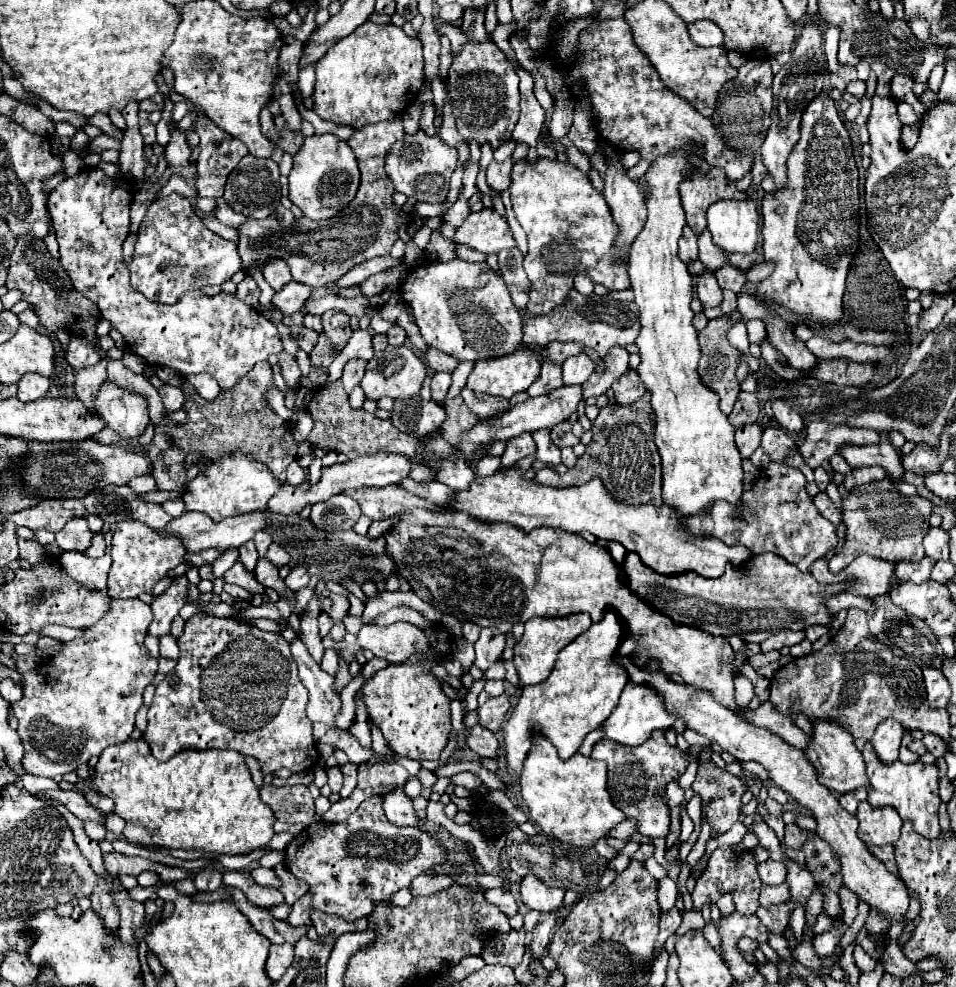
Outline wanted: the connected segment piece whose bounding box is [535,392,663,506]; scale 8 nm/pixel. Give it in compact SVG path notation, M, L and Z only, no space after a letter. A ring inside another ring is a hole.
M647 392L641 400L629 406L607 404L601 408L597 420L591 426L593 440L587 446L585 454L577 460L577 464L567 470L563 476L555 474L551 468L543 468L537 472L535 480L549 486L579 486L587 484L591 478L599 476L609 490L609 494L625 504L663 504L661 498L661 458L657 446L653 442L655 428L655 412L651 410L651 394Z

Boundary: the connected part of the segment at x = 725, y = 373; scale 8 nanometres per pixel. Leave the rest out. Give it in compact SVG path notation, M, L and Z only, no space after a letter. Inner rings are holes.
M721 316L715 320L709 320L709 324L699 332L699 342L701 342L701 362L699 362L699 376L701 382L705 386L709 386L715 394L719 394L721 398L721 410L725 414L731 414L735 398L739 394L739 380L737 380L737 364L739 364L739 356L741 352L737 348L733 348L727 338L725 332L729 330L729 316ZM707 360L707 362L703 362Z

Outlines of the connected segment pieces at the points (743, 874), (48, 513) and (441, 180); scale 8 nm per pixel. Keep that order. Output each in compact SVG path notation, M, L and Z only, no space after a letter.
M743 844L737 846L719 846L709 860L709 866L705 874L697 880L697 886L693 890L693 904L697 910L701 910L705 904L711 906L717 902L725 892L733 894L733 902L739 914L755 914L759 908L759 890L761 890L761 878L757 874L757 862L751 850L747 850Z
M41 500L35 508L9 514L7 520L13 520L17 526L29 530L51 530L59 532L71 518L85 516L83 500Z
M417 132L413 136L405 136L397 140L385 154L385 170L387 176L393 180L397 192L405 194L407 198L415 198L417 202L445 202L449 192L449 178L457 168L457 150L441 142L437 136L427 136L425 132Z

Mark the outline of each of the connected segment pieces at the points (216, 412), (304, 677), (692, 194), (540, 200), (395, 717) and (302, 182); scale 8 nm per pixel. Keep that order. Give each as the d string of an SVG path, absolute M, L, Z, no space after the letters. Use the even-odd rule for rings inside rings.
M259 362L249 374L245 374L235 388L231 390L221 390L219 396L215 400L205 400L199 394L191 394L185 396L183 402L183 410L187 412L187 420L181 424L157 424L155 426L155 436L151 440L151 444L147 448L141 448L141 452L147 456L147 460L153 464L153 478L159 486L159 490L179 490L185 482L173 482L173 462L177 460L177 452L179 448L183 452L199 452L203 458L207 460L217 460L221 456L225 456L227 452L241 452L241 454L249 454L251 458L263 462L275 476L275 480L279 484L285 482L285 472L279 472L279 428L283 428L283 422L279 420L279 416L273 412L273 408L267 404L265 400L265 392L273 388L273 370L269 362Z
M301 638L291 642L291 654L299 668L299 678L303 686L309 690L309 704L307 704L307 718L311 722L323 722L327 726L335 724L335 716L341 710L341 698L333 692L331 684L335 682L333 676L325 674L319 664L311 658Z
M711 168L707 174L695 172L687 176L681 186L681 204L687 214L687 224L699 236L705 226L705 212L717 200L743 200L745 192L735 188L735 182L725 178L721 168Z
M525 156L513 162L509 190L513 212L529 238L529 254L525 256L525 272L531 282L527 314L547 314L553 306L559 306L573 288L577 274L589 274L593 282L609 290L627 290L631 286L627 268L611 250L619 226L613 222L603 194L593 188L577 166L541 156L531 162Z
M397 606L381 616L377 616L371 624L393 624L393 622L409 622L419 626L429 640L429 648L423 654L413 654L407 662L399 666L387 666L379 670L365 686L363 686L363 700L367 704L369 718L381 728L387 744L399 756L409 756L413 760L439 760L441 750L447 746L447 738L451 732L451 712L449 712L449 698L445 696L441 684L443 680L433 672L435 664L441 664L441 648L451 646L453 638L445 628L441 628L431 620L427 620L421 612L409 606Z
M335 134L305 138L299 152L293 156L293 168L289 174L289 200L301 208L303 216L311 220L325 220L339 214L355 198L359 188L357 158L347 142Z

